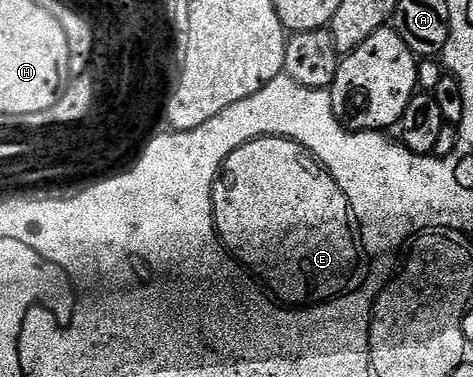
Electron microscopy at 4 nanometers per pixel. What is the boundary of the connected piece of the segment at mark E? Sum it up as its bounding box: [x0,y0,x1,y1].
[212,137,368,307]

